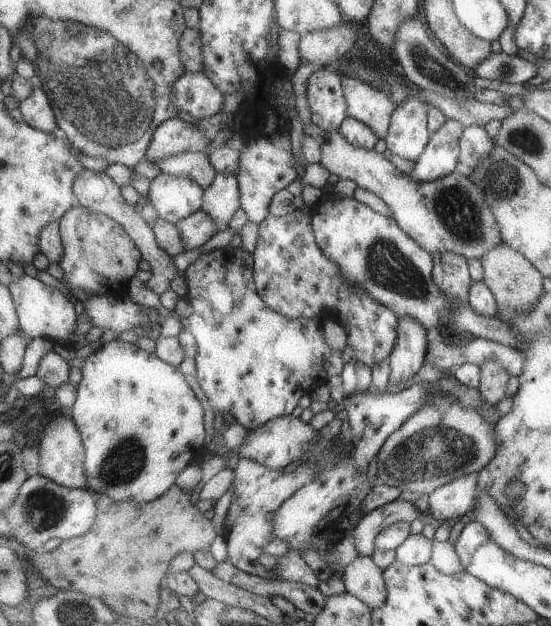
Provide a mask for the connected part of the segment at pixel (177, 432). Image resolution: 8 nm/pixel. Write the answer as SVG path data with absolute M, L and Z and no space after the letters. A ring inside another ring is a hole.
M112 340L109 343L100 345L98 351L92 354L84 354L85 365L82 367L82 380L78 385L78 399L73 407L72 417L81 433L83 443L85 445L85 475L87 475L87 485L89 490L93 490L97 495L109 495L115 501L137 501L138 503L149 503L159 499L171 490L171 487L177 482L179 475L194 464L197 455L206 448L207 431L205 409L203 403L199 401L199 397L195 395L195 391L191 389L191 385L187 383L183 371L179 367L175 367L160 359L156 353L147 353L143 351L139 345L133 343L125 343L121 340Z

